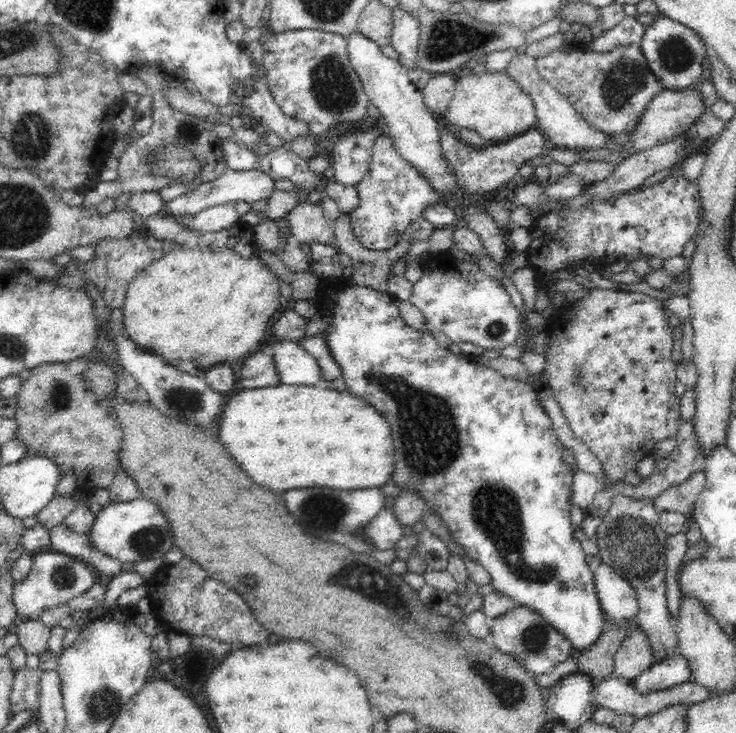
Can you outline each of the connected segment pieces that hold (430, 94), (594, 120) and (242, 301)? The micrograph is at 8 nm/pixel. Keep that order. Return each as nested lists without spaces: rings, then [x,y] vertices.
[[[451,73],[432,74],[423,88],[424,102],[430,112],[444,112],[455,93],[457,78]]]
[[[587,42],[575,43],[567,50],[557,49],[538,57],[536,67],[542,78],[573,104],[578,114],[600,132],[623,135],[642,118],[646,105],[663,90],[647,67],[640,45],[616,47],[609,53],[589,50]]]
[[[178,248],[146,266],[130,281],[121,306],[123,332],[140,348],[163,356],[166,364],[192,376],[204,377],[208,368],[236,362],[260,349],[272,325],[272,316],[287,305],[280,295],[280,283],[274,271],[262,265],[258,256],[244,259],[232,249],[214,252]]]

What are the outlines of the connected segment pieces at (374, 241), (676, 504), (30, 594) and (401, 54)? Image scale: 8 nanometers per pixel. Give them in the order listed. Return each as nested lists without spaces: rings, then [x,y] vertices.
[[[384,135],[376,139],[368,172],[354,187],[353,192],[358,194],[360,203],[355,210],[348,212],[350,223],[358,242],[369,250],[393,248],[414,220],[424,218],[424,210],[428,206],[452,203],[450,197],[444,197],[438,190],[432,189],[427,178],[399,155],[391,138],[385,138]]]
[[[703,470],[692,474],[682,484],[670,486],[651,502],[659,513],[680,512],[691,519],[696,500],[704,490],[704,486],[706,486],[706,474]]]
[[[41,549],[33,554],[33,563],[28,576],[14,583],[11,604],[15,608],[15,616],[21,618],[21,621],[38,620],[42,610],[56,608],[58,604],[84,594],[94,582],[96,574],[84,561],[62,552]]]
[[[401,5],[392,8],[392,12],[391,45],[398,52],[397,62],[406,70],[415,70],[418,67],[419,17],[412,17]]]

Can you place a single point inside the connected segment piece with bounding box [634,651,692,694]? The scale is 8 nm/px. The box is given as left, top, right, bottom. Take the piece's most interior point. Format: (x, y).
(674, 670)

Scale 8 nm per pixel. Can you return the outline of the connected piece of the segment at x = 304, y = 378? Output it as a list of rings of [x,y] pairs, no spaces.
[[[272,337],[266,344],[272,346],[280,383],[291,386],[322,385],[321,368],[317,360],[300,343]]]

